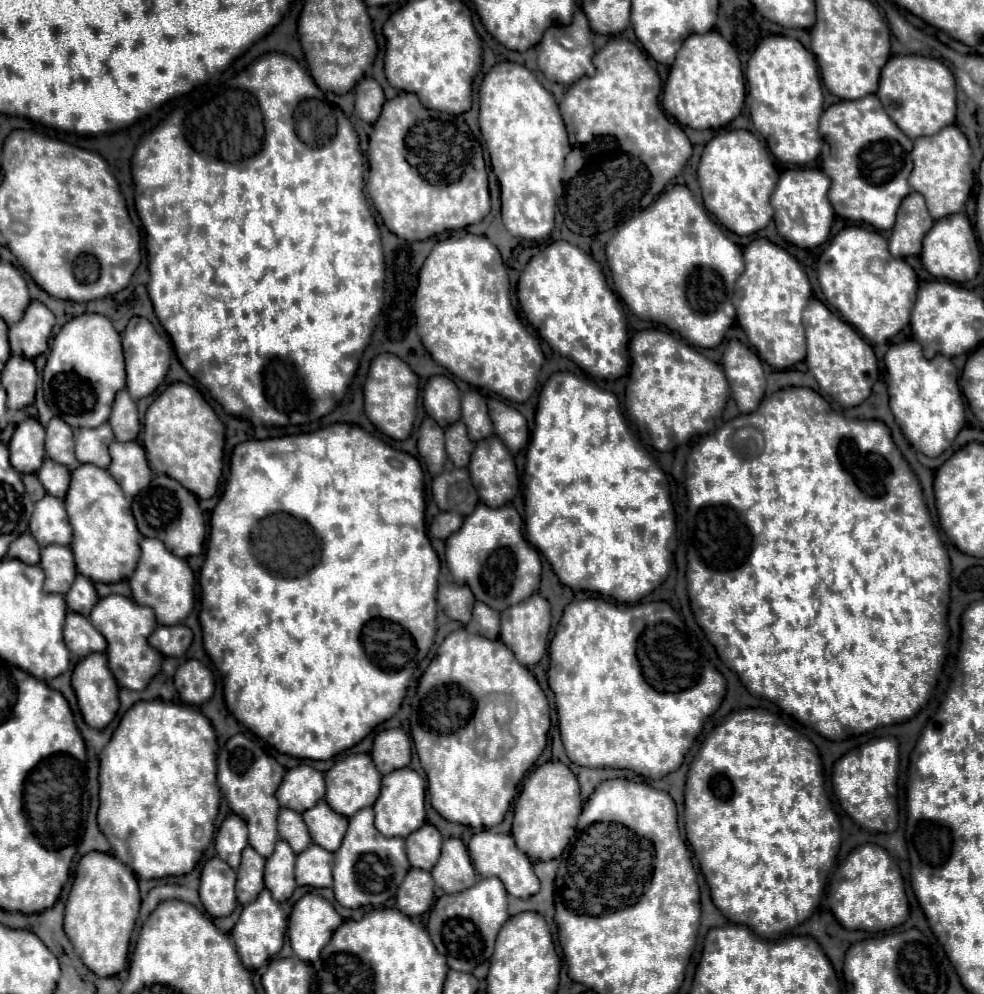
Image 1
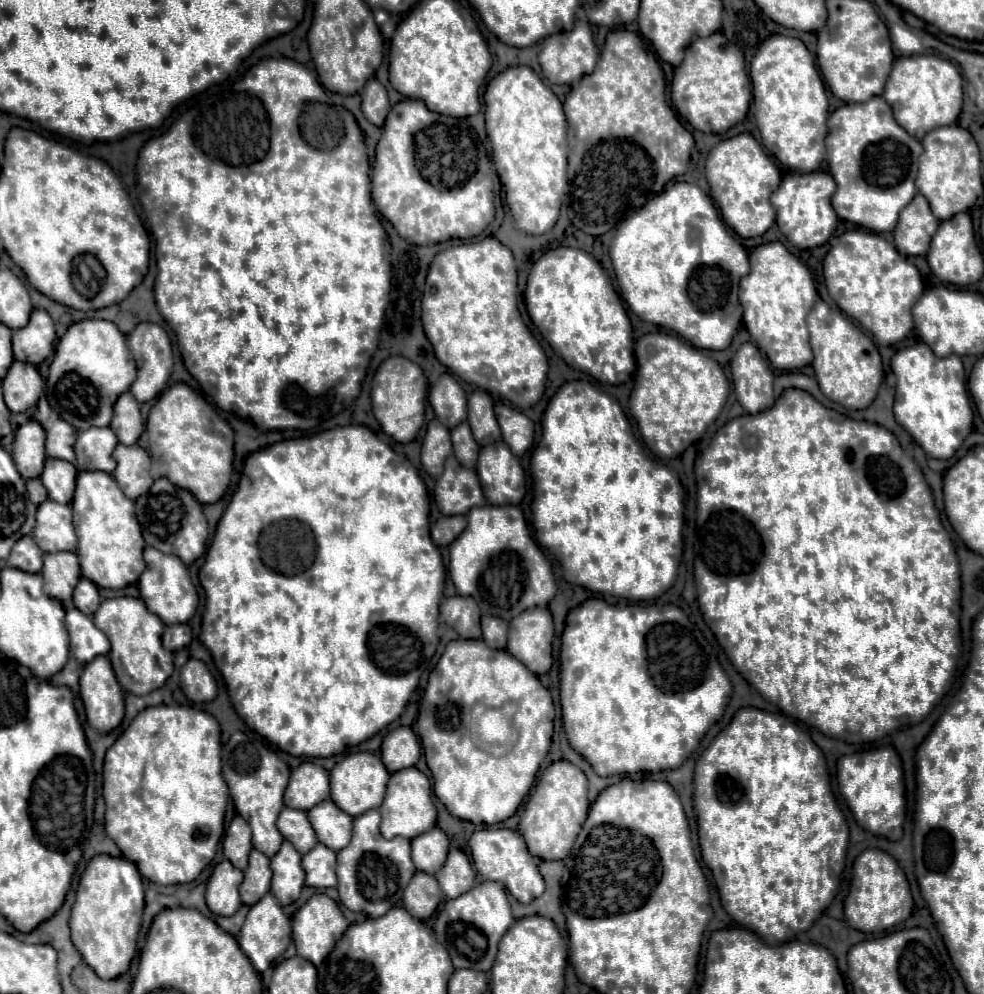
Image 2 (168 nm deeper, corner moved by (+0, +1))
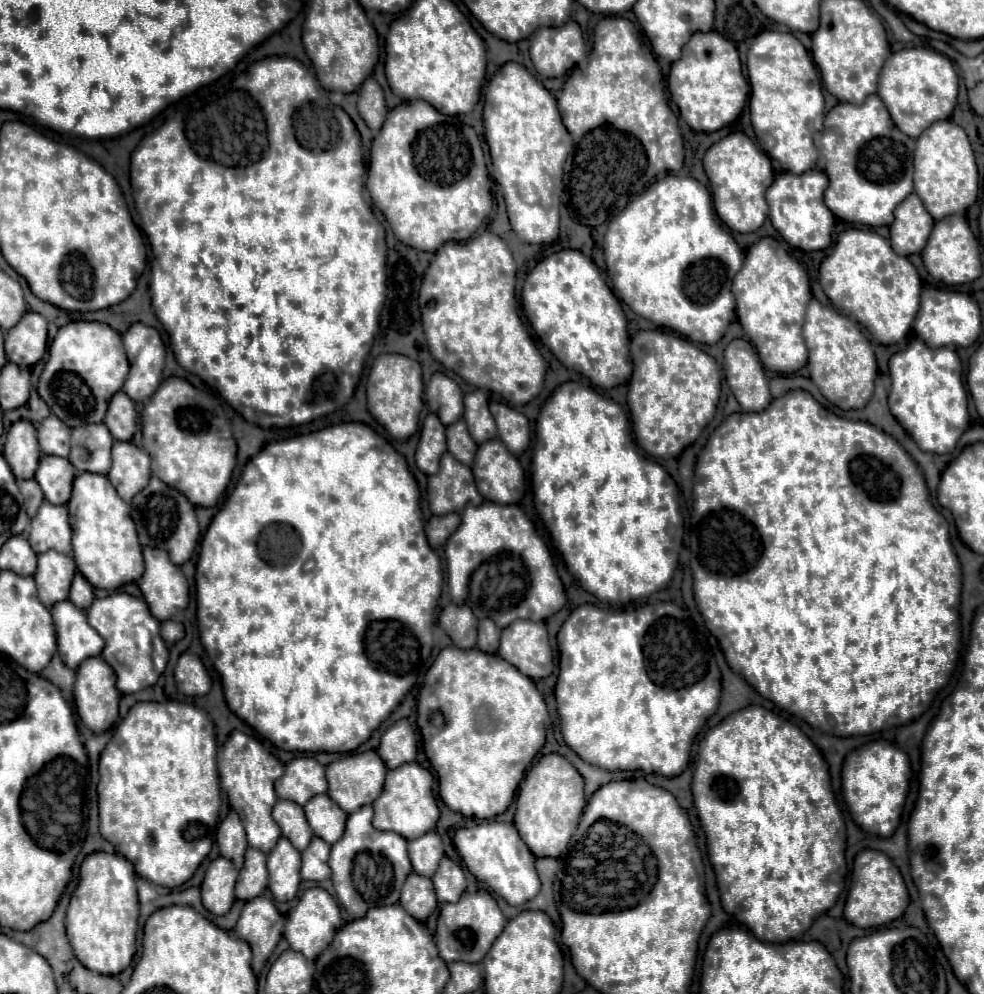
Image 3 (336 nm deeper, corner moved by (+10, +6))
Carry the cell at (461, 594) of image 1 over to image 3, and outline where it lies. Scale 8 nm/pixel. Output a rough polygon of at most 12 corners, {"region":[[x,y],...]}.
{"region":[[467,606],[443,610],[439,626],[457,648],[475,648],[477,622]]}

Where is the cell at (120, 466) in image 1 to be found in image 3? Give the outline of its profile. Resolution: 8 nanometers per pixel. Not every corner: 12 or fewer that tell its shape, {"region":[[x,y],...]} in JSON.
{"region":[[133,442],[113,444],[107,478],[131,502],[151,478],[149,454]]}

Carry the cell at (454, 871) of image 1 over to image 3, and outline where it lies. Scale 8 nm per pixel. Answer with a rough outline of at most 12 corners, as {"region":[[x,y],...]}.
{"region":[[447,856],[433,884],[441,904],[467,890],[463,868]]}

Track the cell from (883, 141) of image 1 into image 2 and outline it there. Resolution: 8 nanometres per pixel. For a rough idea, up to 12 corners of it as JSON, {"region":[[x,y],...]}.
{"region":[[883,97],[827,119],[835,213],[893,231],[921,143]]}

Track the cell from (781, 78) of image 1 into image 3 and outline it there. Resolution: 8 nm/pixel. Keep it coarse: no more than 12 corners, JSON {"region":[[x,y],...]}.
{"region":[[765,30],[747,52],[751,124],[793,174],[817,160],[825,100],[809,52]]}

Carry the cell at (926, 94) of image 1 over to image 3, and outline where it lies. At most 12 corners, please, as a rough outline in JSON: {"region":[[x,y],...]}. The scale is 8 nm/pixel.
{"region":[[933,48],[891,54],[879,98],[919,138],[957,104],[953,62]]}

